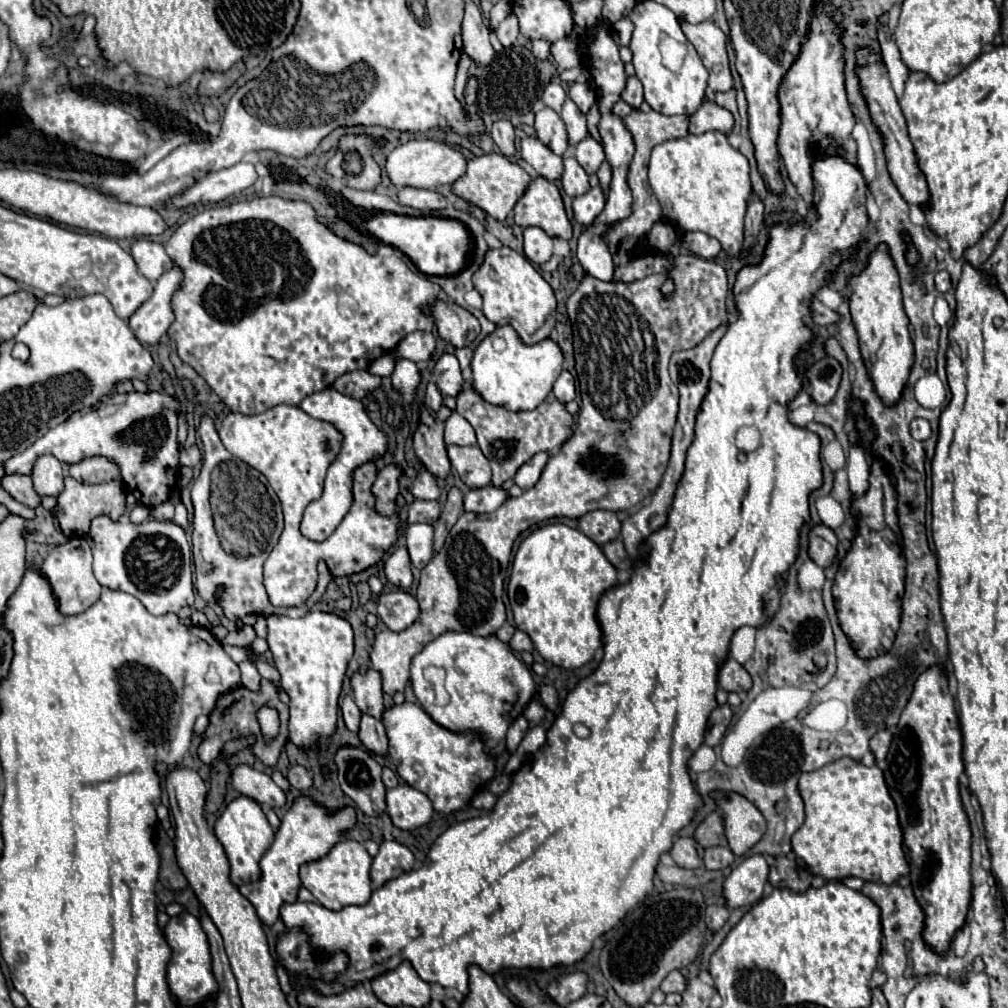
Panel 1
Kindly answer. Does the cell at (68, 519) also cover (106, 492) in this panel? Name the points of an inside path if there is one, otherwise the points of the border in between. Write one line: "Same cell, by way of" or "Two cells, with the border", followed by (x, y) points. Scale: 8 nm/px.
Same cell, by way of (87, 505)

